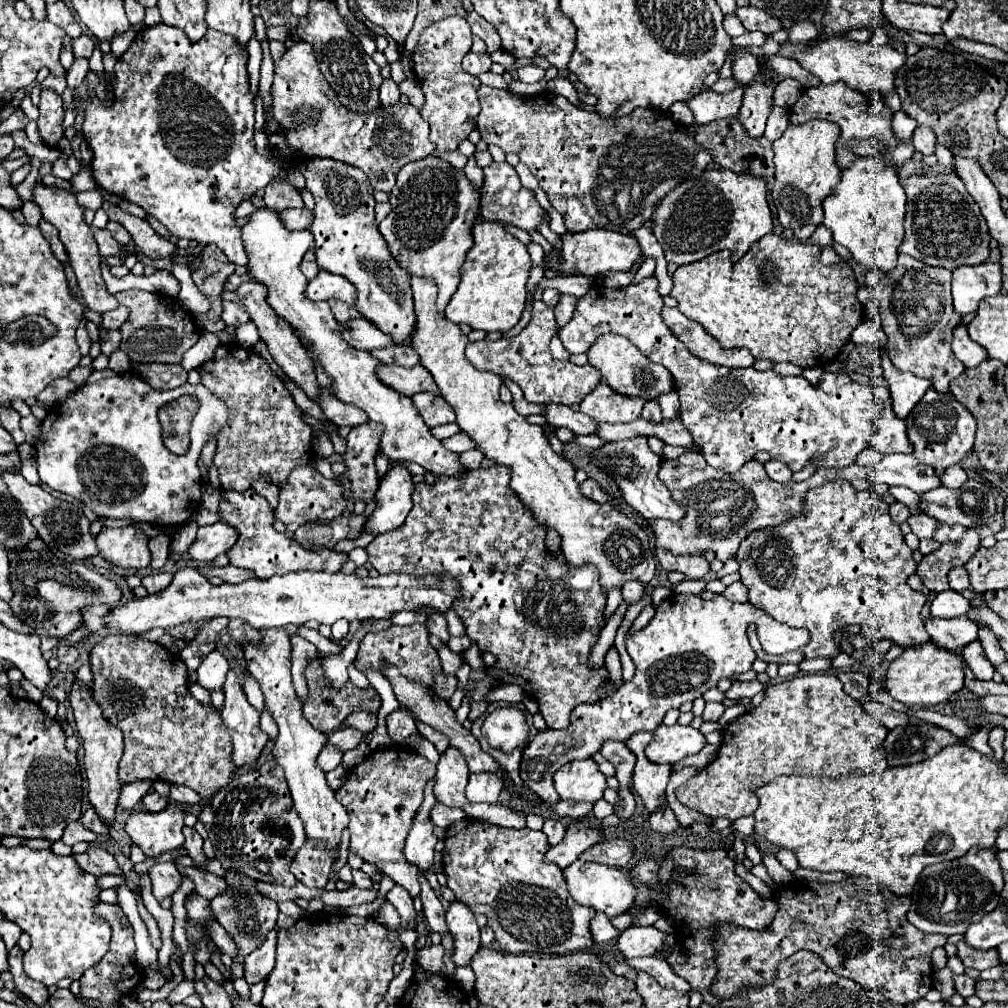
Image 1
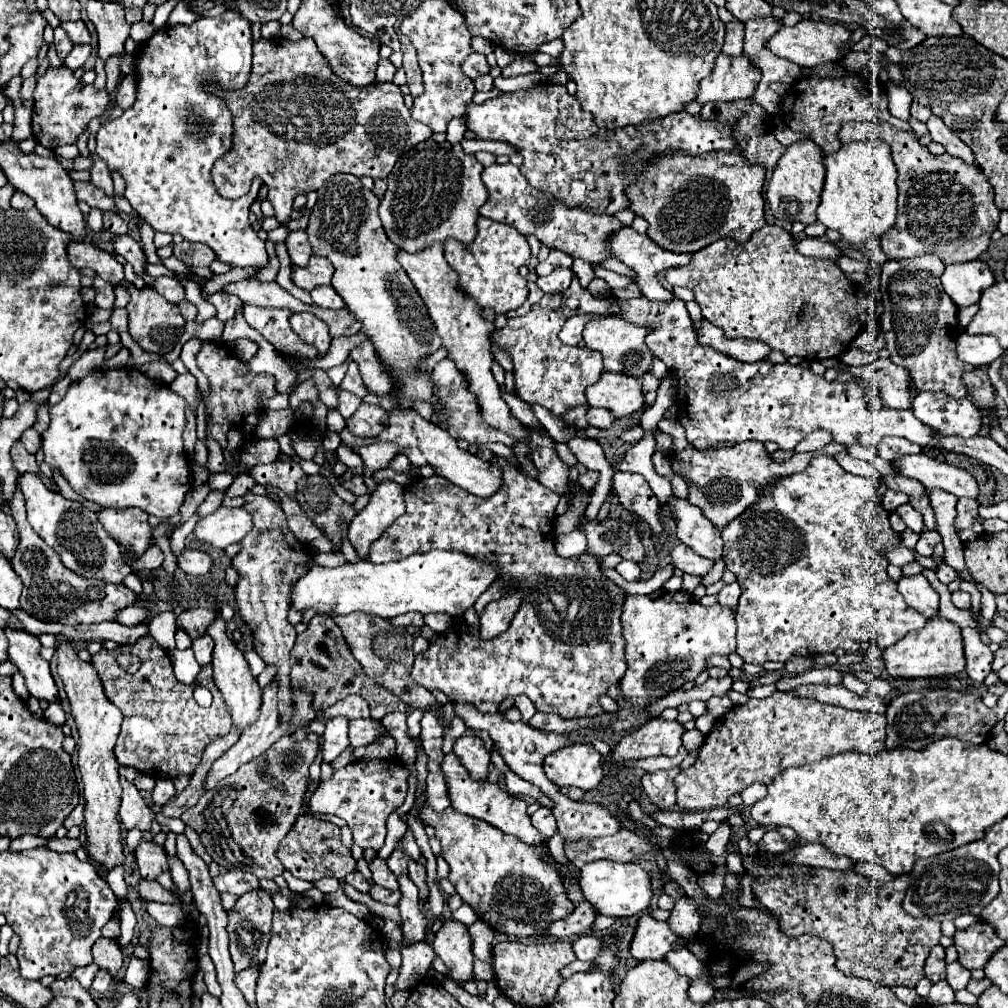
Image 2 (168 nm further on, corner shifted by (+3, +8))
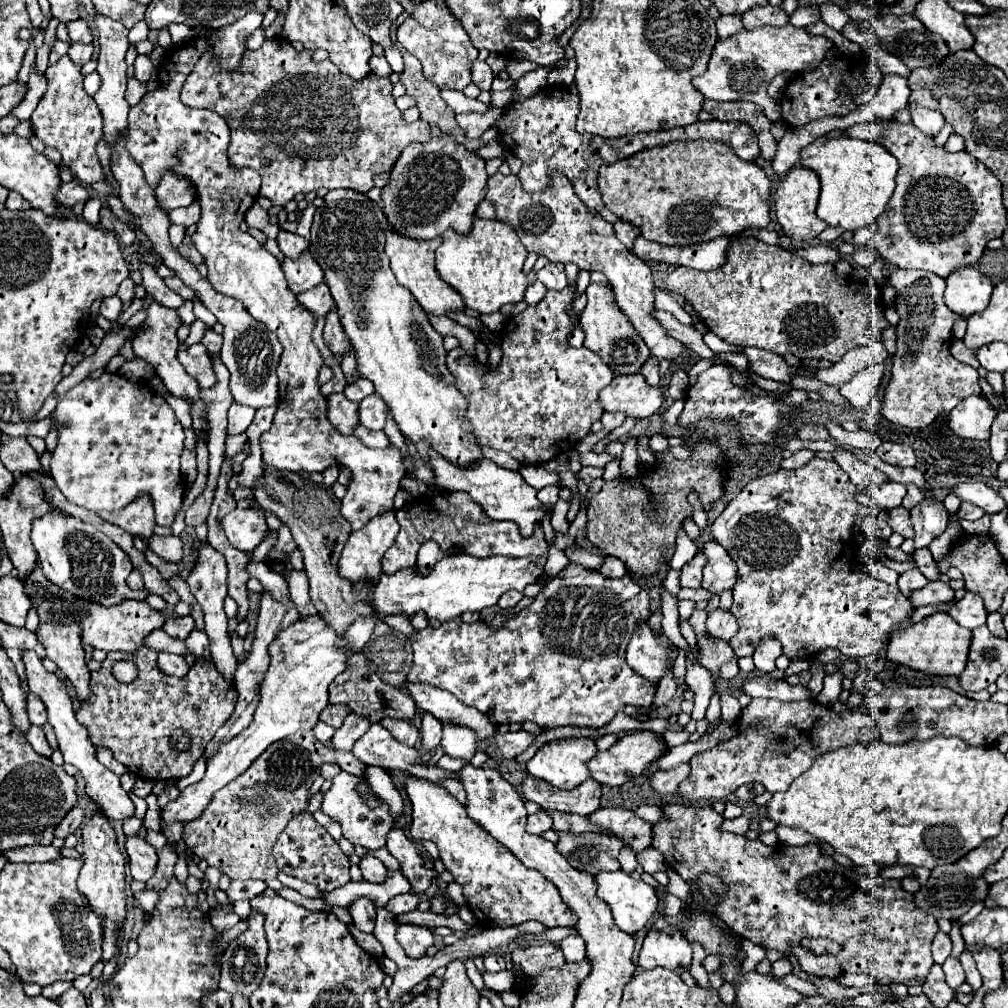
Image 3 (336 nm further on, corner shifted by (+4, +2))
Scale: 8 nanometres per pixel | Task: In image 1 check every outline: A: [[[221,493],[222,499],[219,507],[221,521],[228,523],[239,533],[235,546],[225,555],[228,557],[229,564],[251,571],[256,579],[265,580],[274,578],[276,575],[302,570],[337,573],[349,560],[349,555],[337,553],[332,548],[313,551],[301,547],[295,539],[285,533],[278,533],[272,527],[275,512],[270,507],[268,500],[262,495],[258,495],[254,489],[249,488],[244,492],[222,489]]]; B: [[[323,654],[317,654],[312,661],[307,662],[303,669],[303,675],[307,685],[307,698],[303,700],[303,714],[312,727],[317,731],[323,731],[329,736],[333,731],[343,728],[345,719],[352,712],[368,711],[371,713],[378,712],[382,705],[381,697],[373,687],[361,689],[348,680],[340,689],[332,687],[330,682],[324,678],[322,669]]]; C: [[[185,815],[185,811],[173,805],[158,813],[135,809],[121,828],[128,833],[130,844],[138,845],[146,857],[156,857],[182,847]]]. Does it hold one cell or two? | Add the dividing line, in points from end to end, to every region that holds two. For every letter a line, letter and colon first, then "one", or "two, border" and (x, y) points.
A: one
B: one
C: one

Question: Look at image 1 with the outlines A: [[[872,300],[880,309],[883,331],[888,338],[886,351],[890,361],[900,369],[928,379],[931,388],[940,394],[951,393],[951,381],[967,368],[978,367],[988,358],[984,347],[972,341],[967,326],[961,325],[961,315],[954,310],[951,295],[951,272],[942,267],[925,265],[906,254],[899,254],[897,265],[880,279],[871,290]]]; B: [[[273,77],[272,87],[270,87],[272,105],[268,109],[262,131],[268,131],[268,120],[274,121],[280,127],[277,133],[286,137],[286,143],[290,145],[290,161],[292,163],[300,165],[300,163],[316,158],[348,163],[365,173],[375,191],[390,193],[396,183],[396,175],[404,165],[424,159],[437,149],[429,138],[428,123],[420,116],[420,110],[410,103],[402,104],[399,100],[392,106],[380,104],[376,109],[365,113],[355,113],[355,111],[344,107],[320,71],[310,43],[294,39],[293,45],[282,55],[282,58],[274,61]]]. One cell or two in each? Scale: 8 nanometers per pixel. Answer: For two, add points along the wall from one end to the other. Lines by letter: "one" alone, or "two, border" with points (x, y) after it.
A: two, border (960, 325), (958, 324), (952, 331), (950, 346), (953, 354), (966, 368)
B: one

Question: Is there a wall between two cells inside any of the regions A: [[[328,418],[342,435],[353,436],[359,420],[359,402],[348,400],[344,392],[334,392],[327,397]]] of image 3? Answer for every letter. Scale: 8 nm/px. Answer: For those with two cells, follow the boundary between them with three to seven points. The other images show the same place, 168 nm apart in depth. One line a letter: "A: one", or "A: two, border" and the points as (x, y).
A: one

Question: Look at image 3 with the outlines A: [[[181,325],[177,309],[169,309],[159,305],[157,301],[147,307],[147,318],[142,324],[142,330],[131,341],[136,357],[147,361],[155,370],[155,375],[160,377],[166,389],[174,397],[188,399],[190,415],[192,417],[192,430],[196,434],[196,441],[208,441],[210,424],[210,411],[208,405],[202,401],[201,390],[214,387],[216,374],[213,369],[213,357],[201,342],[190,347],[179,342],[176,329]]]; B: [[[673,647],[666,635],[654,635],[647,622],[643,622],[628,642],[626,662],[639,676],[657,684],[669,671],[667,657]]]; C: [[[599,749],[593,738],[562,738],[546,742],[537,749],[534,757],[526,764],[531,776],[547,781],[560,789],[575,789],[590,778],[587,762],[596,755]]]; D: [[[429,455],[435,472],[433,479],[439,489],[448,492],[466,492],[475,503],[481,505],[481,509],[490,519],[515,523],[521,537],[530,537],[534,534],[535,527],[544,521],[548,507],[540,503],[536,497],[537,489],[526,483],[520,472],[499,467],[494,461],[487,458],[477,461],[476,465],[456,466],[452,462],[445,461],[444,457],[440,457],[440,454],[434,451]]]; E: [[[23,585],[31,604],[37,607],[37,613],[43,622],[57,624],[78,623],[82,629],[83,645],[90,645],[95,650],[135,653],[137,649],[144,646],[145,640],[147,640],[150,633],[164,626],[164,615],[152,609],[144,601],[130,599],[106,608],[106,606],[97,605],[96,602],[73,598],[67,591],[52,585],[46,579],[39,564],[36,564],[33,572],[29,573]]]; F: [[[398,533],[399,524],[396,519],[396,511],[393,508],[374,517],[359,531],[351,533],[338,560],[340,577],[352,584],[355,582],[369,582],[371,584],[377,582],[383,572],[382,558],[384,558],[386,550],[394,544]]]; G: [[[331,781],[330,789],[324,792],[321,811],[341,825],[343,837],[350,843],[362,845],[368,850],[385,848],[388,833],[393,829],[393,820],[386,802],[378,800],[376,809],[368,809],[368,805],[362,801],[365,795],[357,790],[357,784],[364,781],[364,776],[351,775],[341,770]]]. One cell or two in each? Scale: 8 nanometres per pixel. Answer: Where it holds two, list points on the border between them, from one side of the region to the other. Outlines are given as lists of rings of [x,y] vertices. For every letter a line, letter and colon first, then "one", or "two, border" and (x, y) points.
A: two, border (181, 344), (176, 352), (177, 360), (197, 380), (201, 389)
B: one
C: one
D: one
E: one
F: one
G: one

